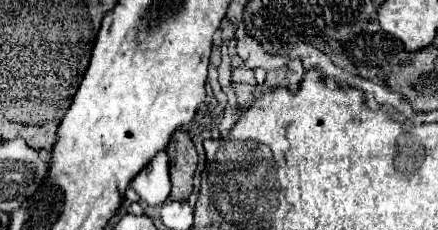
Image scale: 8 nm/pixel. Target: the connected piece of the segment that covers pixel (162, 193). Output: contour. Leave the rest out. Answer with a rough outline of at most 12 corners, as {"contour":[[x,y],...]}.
{"contour":[[158,153],[130,187],[148,205],[170,195],[168,157]]}

